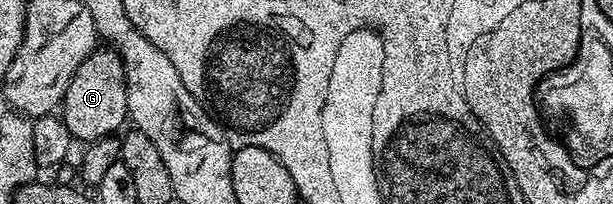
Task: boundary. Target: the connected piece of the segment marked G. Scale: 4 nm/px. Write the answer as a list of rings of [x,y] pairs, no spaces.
[[[97,49],[89,57],[85,57],[85,61],[81,61],[63,98],[61,118],[68,127],[72,140],[83,139],[84,144],[114,136],[115,130],[123,122],[128,122],[125,65],[117,51]]]

